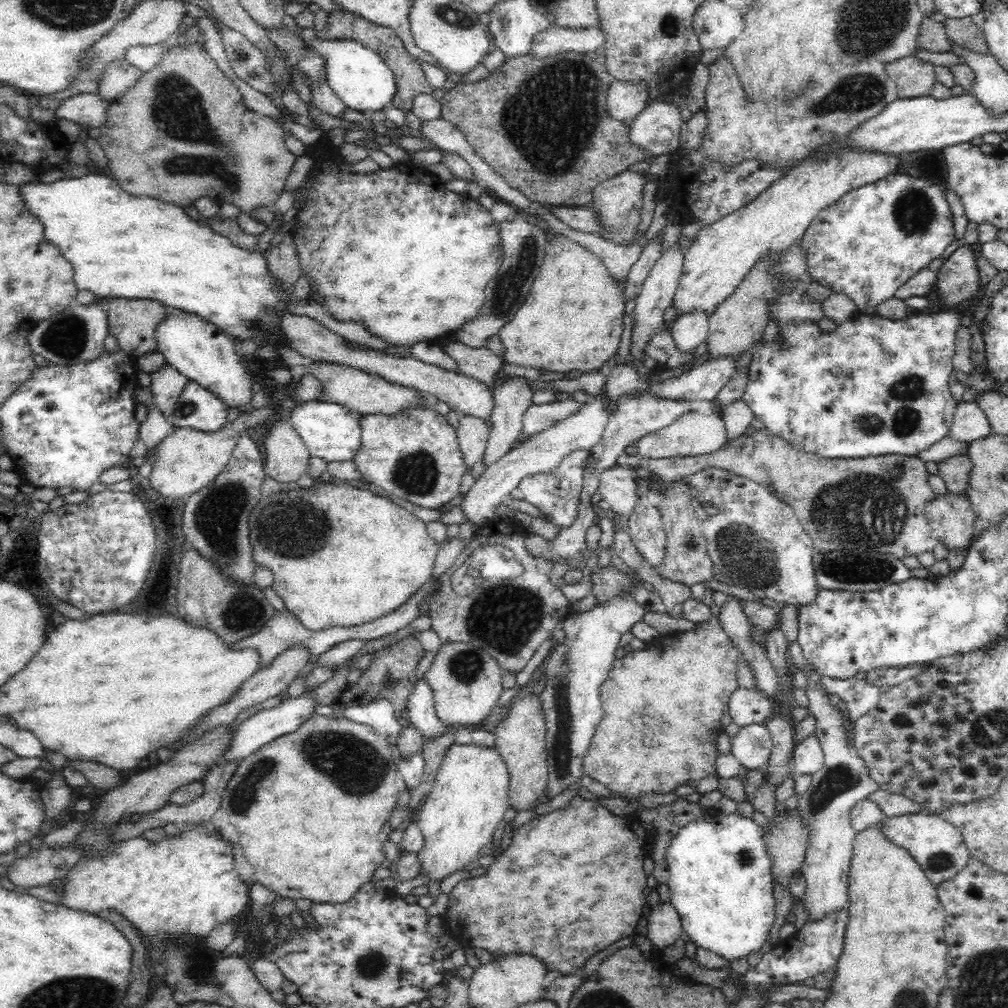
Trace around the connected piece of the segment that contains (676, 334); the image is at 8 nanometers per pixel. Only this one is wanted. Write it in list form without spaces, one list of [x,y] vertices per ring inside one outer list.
[[[694,311],[690,314],[680,315],[674,320],[672,328],[673,342],[680,352],[692,352],[707,340],[708,316],[702,311]]]

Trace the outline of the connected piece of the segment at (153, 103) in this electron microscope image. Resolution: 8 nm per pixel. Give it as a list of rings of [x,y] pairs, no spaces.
[[[198,43],[183,49],[178,44],[168,48],[168,54],[164,56],[164,60],[161,60],[160,64],[157,64],[150,72],[144,73],[128,92],[110,102],[106,108],[106,122],[102,122],[102,126],[99,128],[100,136],[97,138],[97,143],[108,159],[108,170],[112,174],[112,178],[124,191],[137,197],[154,197],[154,199],[160,199],[166,203],[179,204],[179,206],[188,206],[188,204],[192,204],[192,200],[196,200],[200,196],[208,196],[208,198],[216,198],[220,202],[234,204],[240,212],[247,215],[258,207],[272,207],[282,193],[286,176],[295,160],[294,153],[284,144],[285,130],[280,127],[280,121],[248,109],[238,87],[226,77],[217,63],[207,55],[204,49],[198,46]]]

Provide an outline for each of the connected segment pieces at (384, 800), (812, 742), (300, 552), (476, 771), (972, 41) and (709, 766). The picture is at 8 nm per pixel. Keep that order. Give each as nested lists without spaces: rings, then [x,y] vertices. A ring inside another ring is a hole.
[[[312,714],[294,732],[272,740],[237,764],[236,771],[229,777],[226,788],[222,790],[219,810],[228,815],[230,824],[236,828],[239,836],[237,843],[240,844],[248,864],[254,869],[256,883],[265,886],[268,890],[273,890],[283,898],[304,898],[314,903],[342,904],[346,900],[350,900],[360,886],[367,884],[376,868],[380,867],[380,862],[385,855],[383,847],[378,841],[378,834],[382,832],[382,826],[387,824],[395,810],[401,791],[397,764],[395,764],[392,749],[386,738],[378,734],[371,726],[358,724],[347,718]]]
[[[816,734],[796,741],[791,757],[792,776],[814,775],[823,768],[824,762],[824,752]]]
[[[335,481],[315,482],[310,488],[299,486],[291,490],[280,490],[270,496],[261,496],[258,503],[252,510],[249,518],[250,542],[253,549],[253,561],[258,566],[264,566],[273,574],[273,582],[270,584],[272,590],[284,601],[288,612],[296,615],[304,627],[310,631],[327,629],[342,625],[349,627],[359,624],[366,624],[386,616],[402,606],[412,595],[416,594],[420,587],[430,580],[430,574],[434,571],[435,558],[437,557],[437,543],[428,536],[426,523],[418,519],[410,511],[392,503],[390,499],[374,489],[362,490],[352,487],[347,483]]]
[[[496,742],[493,748],[474,743],[454,744],[446,752],[434,786],[418,812],[420,818],[416,820],[425,838],[425,845],[419,852],[419,860],[422,863],[422,872],[428,874],[430,880],[442,880],[444,876],[462,870],[476,856],[476,852],[491,842],[496,826],[502,821],[509,808],[510,782],[508,767],[500,757]]]
[[[971,17],[946,18],[942,25],[944,25],[946,36],[951,42],[972,52],[981,54],[989,52],[983,30],[978,28]]]
[[[719,617],[701,623],[698,628],[679,632],[674,635],[661,635],[647,643],[644,650],[630,650],[621,659],[612,662],[612,668],[607,679],[601,684],[601,708],[604,716],[601,718],[596,732],[592,738],[592,744],[584,756],[584,774],[598,781],[610,790],[612,796],[618,796],[627,801],[644,798],[644,795],[675,794],[680,786],[687,785],[690,781],[700,782],[702,779],[717,773],[715,760],[718,759],[718,738],[721,730],[721,716],[728,710],[728,698],[737,687],[736,662],[739,650],[725,633],[719,623]]]

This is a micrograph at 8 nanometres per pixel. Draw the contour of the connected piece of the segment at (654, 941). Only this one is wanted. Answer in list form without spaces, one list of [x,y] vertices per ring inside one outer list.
[[[660,902],[652,906],[646,928],[648,942],[659,950],[670,946],[683,933],[680,917],[671,903]]]

